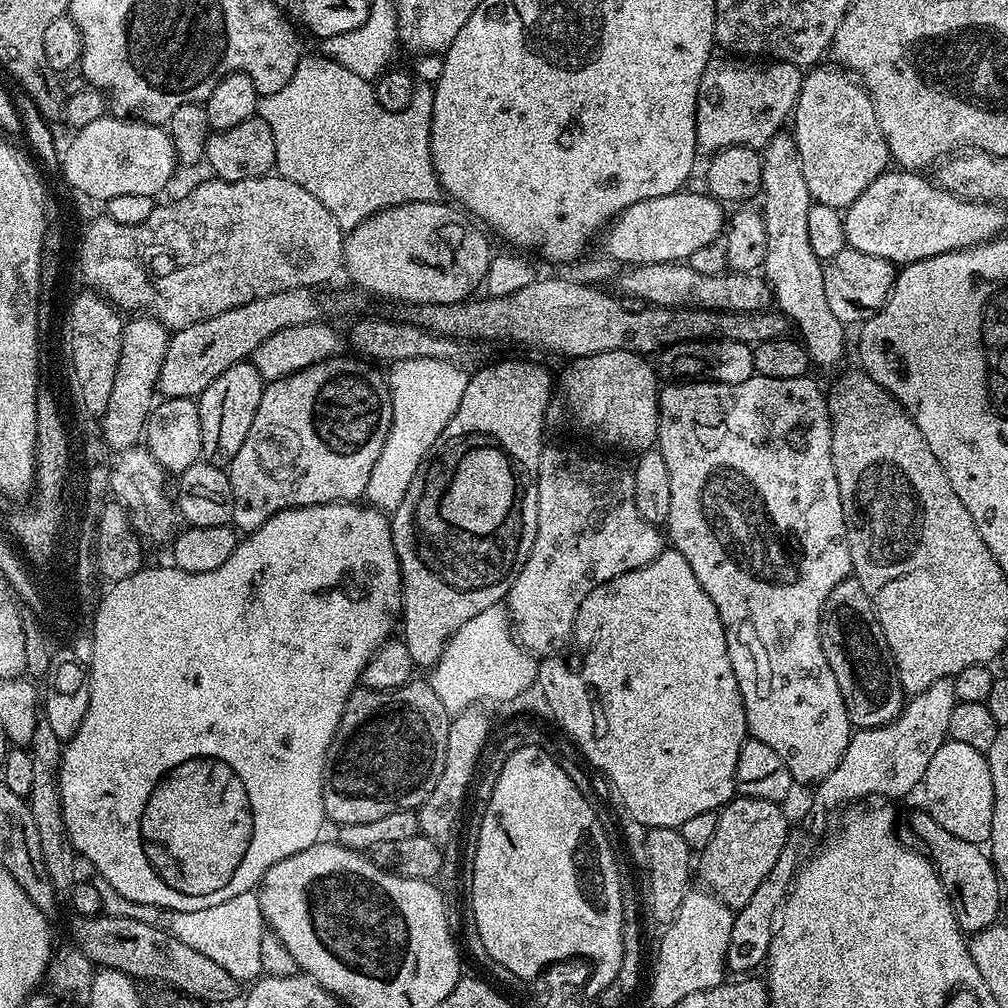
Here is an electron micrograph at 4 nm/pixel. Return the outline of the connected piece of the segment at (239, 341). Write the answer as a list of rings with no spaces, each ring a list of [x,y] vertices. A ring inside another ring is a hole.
[[[311,288],[282,290],[278,294],[270,294],[266,298],[258,298],[254,302],[246,302],[224,311],[214,318],[177,329],[169,337],[162,374],[157,384],[159,393],[166,398],[199,397],[214,378],[249,357],[266,338],[270,338],[270,334],[290,326],[315,324],[323,321],[327,317],[324,315],[335,308],[340,312],[348,312],[356,304],[352,296],[319,296],[318,293]]]

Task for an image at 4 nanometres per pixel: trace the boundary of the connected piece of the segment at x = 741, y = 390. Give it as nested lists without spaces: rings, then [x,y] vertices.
[[[811,375],[798,378],[766,378],[751,376],[746,382],[737,384],[714,384],[711,382],[672,382],[669,388],[661,387],[660,394],[660,434],[658,451],[666,460],[666,471],[670,476],[670,514],[666,525],[666,536],[671,547],[694,570],[698,586],[710,594],[710,602],[718,606],[718,618],[726,630],[726,646],[730,654],[730,666],[734,666],[734,678],[738,678],[738,690],[746,710],[746,722],[753,740],[766,742],[770,750],[778,753],[778,758],[786,762],[793,781],[797,785],[815,786],[824,780],[842,762],[846,746],[850,742],[854,725],[848,717],[842,690],[838,690],[838,678],[826,662],[826,654],[820,649],[820,611],[834,586],[853,575],[848,531],[842,510],[842,498],[838,490],[838,478],[834,474],[832,461],[832,419],[828,416],[828,402],[825,389],[820,389],[812,381]]]

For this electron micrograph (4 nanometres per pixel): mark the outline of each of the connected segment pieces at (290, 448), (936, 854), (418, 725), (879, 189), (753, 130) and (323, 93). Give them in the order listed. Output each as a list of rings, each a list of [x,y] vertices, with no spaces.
[[[337,354],[329,360],[265,383],[262,402],[258,402],[254,422],[250,422],[250,434],[246,434],[242,450],[234,454],[226,469],[230,490],[234,490],[232,524],[241,533],[258,530],[282,510],[356,502],[367,493],[374,462],[378,462],[392,428],[392,399],[385,373],[376,369],[379,367],[373,366],[367,359],[344,355]]]
[[[927,810],[919,811],[912,816],[912,832],[924,843],[923,851],[936,866],[936,873],[948,892],[961,932],[975,934],[997,923],[1001,919],[1002,885],[1000,876],[992,865],[991,855],[981,845],[974,842],[962,842],[962,838],[954,838],[950,830],[942,830],[942,826],[934,822],[934,818]]]
[[[413,678],[401,688],[394,690],[370,690],[360,686],[350,694],[346,706],[342,710],[342,718],[338,722],[338,730],[332,739],[332,745],[328,751],[328,759],[324,762],[324,815],[333,825],[353,824],[354,822],[370,822],[374,818],[383,818],[385,814],[394,814],[394,810],[406,810],[407,808],[419,809],[422,801],[429,796],[438,786],[438,778],[442,774],[442,766],[446,762],[446,738],[448,737],[448,725],[450,713],[442,706],[438,694],[434,694],[431,683],[427,679]]]
[[[889,170],[874,178],[851,206],[843,209],[847,247],[903,266],[943,252],[973,248],[999,233],[1003,211],[979,200],[963,200],[924,176],[916,170]]]
[[[713,58],[708,62],[708,69],[702,74],[696,99],[696,146],[701,153],[719,152],[732,144],[747,144],[757,150],[763,149],[770,138],[789,123],[796,106],[796,99],[804,81],[805,73],[801,65],[785,60],[775,62],[753,62],[748,58]]]
[[[304,54],[301,55],[294,74],[290,74],[290,82],[286,82],[286,86],[282,86],[282,90],[278,90],[269,96],[260,96],[258,100],[258,115],[266,122],[266,126],[270,126],[270,130],[274,134],[275,171],[279,175],[285,176],[290,182],[302,186],[302,190],[314,194],[314,198],[318,198],[318,202],[322,202],[322,206],[326,206],[326,210],[330,210],[330,214],[334,214],[334,218],[340,223],[340,227],[345,230],[357,228],[366,218],[370,218],[387,208],[393,208],[399,204],[409,204],[410,202],[439,201],[442,196],[440,179],[436,177],[436,171],[432,165],[432,151],[430,150],[430,126],[434,114],[433,85],[428,82],[417,83],[410,106],[406,106],[406,110],[398,110],[397,112],[382,110],[382,106],[378,106],[378,98],[374,94],[372,85],[373,81],[362,78],[358,74],[353,74],[351,70],[346,70],[346,66],[338,66],[338,62],[334,62],[329,56],[323,54],[308,56],[308,54]]]

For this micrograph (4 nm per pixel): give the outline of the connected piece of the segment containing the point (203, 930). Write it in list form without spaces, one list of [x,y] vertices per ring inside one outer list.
[[[255,891],[234,894],[234,898],[226,898],[226,902],[218,902],[218,906],[205,906],[203,910],[172,912],[170,918],[172,918],[170,931],[174,938],[178,938],[178,942],[198,950],[198,954],[206,954],[206,958],[212,959],[213,962],[218,962],[218,966],[222,966],[222,970],[227,970],[229,974],[234,974],[236,980],[252,982],[261,975],[261,943],[266,925],[264,915],[260,910],[260,897]]]

